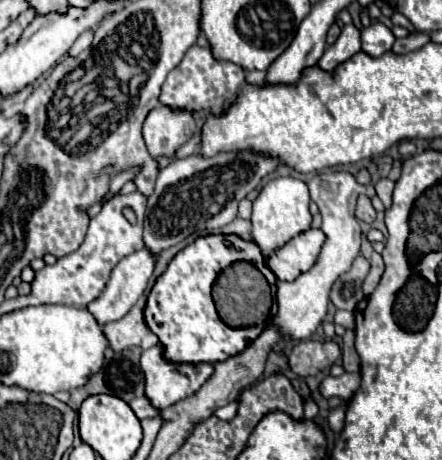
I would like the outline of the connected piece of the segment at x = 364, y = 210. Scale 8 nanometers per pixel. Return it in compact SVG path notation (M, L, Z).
M359 195L355 215L357 215L357 219L361 219L365 223L373 223L375 221L375 209L373 209L373 205L371 205L367 195Z

